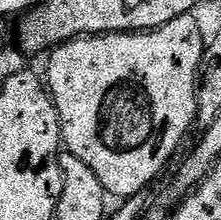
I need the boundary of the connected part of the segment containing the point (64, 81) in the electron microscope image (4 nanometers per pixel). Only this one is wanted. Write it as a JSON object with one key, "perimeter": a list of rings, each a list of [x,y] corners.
{"perimeter":[[[197,16],[181,17],[172,19],[168,27],[160,27],[151,33],[101,33],[95,37],[77,37],[75,41],[69,41],[59,45],[57,49],[49,54],[50,62],[46,65],[44,81],[48,86],[51,99],[58,112],[58,122],[62,128],[62,144],[65,152],[76,155],[80,163],[88,163],[92,167],[96,179],[104,186],[111,198],[125,199],[135,197],[137,193],[146,193],[149,185],[161,175],[170,160],[175,160],[174,152],[182,145],[182,140],[190,133],[190,128],[195,128],[198,119],[198,79],[202,68],[202,51],[204,48],[204,37],[202,41],[202,29],[198,26]]]}

